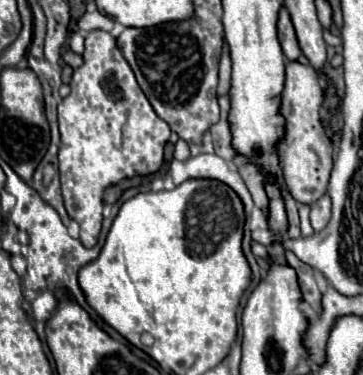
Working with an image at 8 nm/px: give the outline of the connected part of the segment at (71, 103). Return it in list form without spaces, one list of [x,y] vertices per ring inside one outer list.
[[[89,31],[83,55],[85,63],[75,69],[69,83],[71,93],[59,103],[59,171],[65,209],[81,227],[81,243],[93,247],[103,221],[103,191],[121,179],[155,173],[163,165],[163,147],[171,131],[143,95],[111,33]]]

